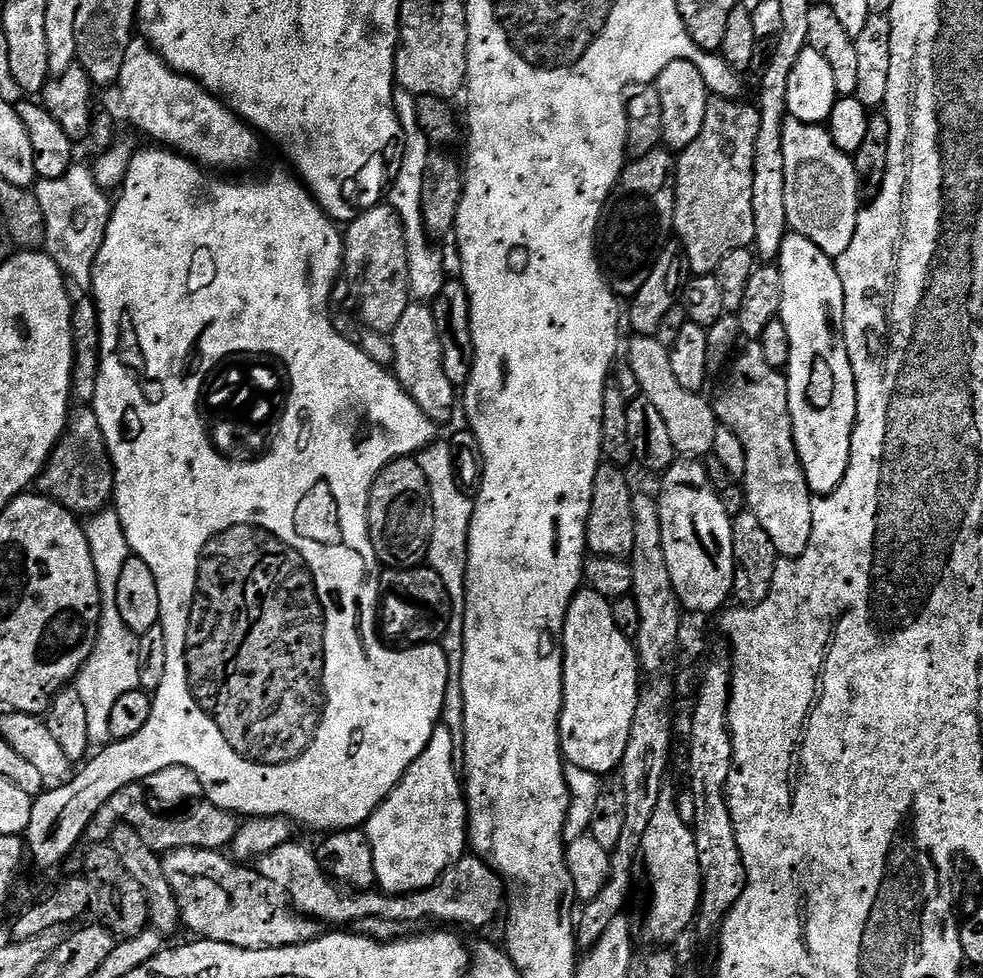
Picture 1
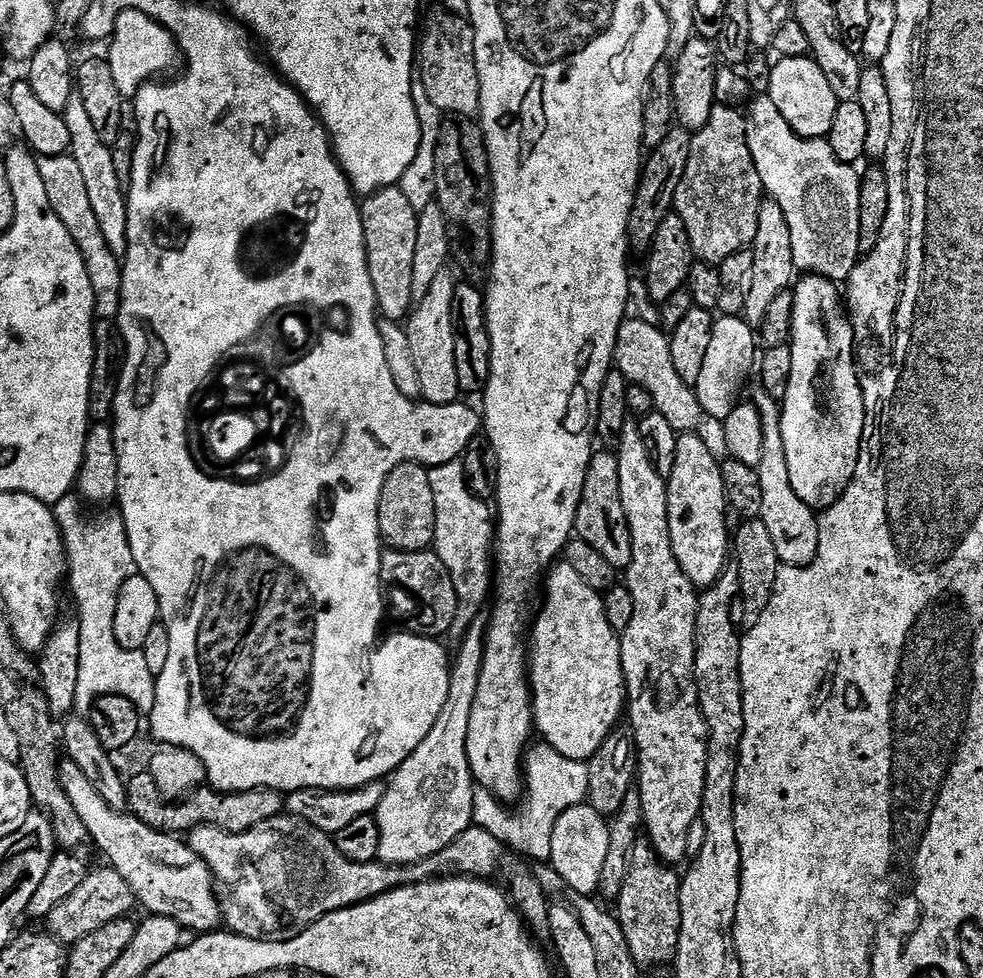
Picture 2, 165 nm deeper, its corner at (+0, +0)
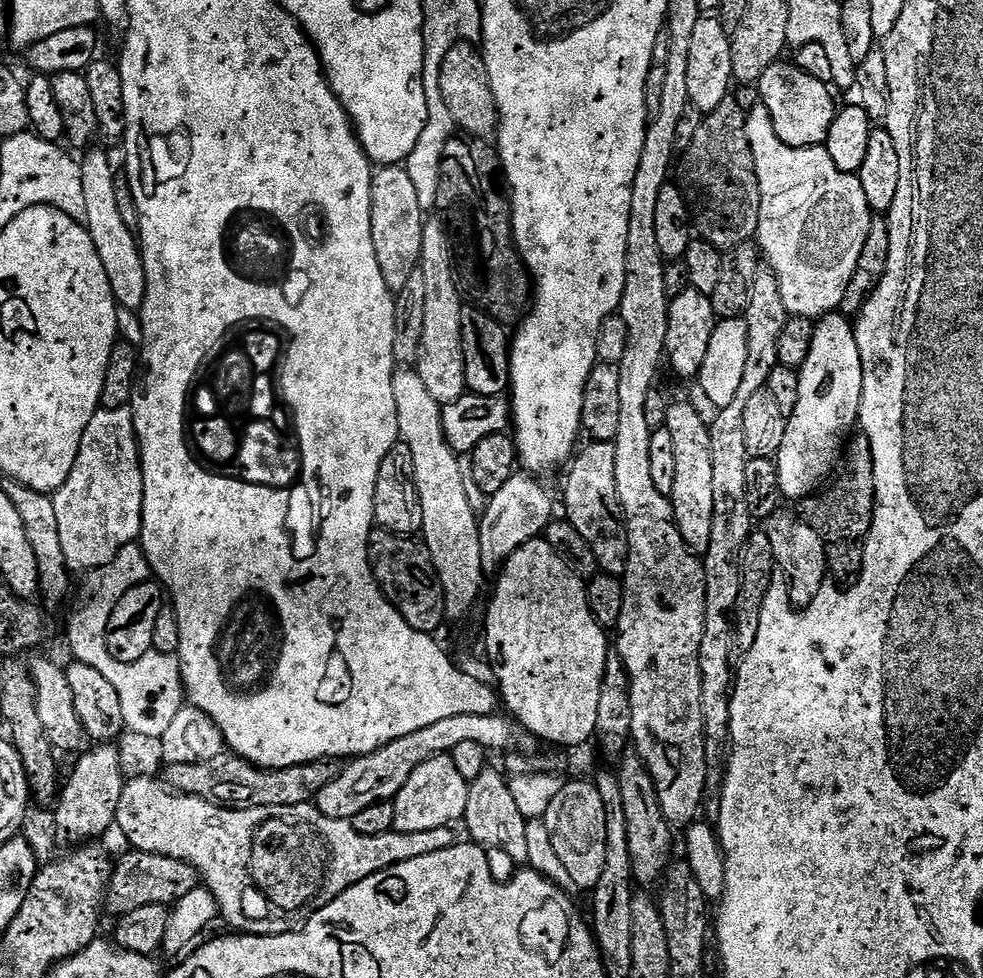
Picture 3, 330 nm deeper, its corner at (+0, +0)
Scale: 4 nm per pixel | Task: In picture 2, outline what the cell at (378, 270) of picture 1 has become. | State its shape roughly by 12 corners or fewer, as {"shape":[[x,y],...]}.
{"shape":[[398,186],[360,204],[386,320],[414,307],[418,214]]}

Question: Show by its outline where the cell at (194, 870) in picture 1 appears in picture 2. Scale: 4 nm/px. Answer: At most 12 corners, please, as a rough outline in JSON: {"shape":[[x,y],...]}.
{"shape":[[74,761],[66,798],[145,913],[221,927],[212,871],[179,835],[110,810]]}

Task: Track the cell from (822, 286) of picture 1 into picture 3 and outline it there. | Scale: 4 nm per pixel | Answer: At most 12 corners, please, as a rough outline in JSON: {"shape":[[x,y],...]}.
{"shape":[[843,315],[815,321],[774,457],[781,497],[831,477],[860,418]]}

